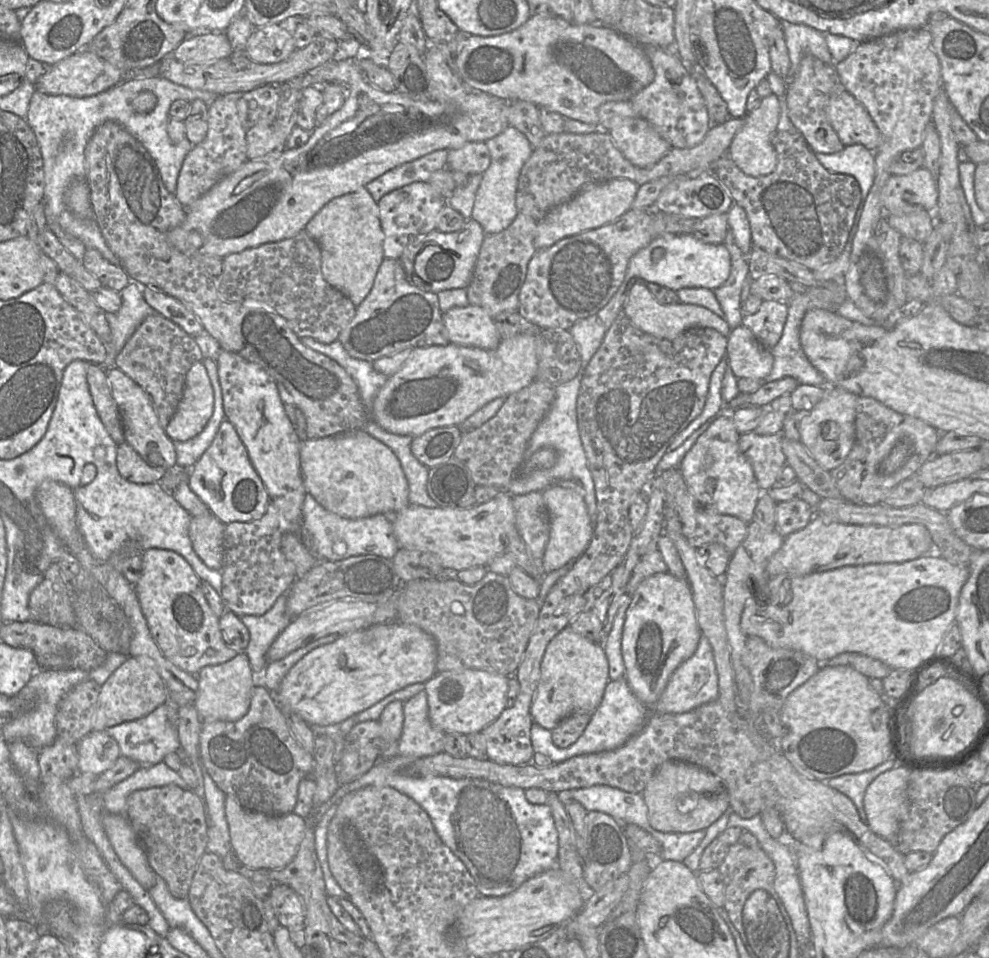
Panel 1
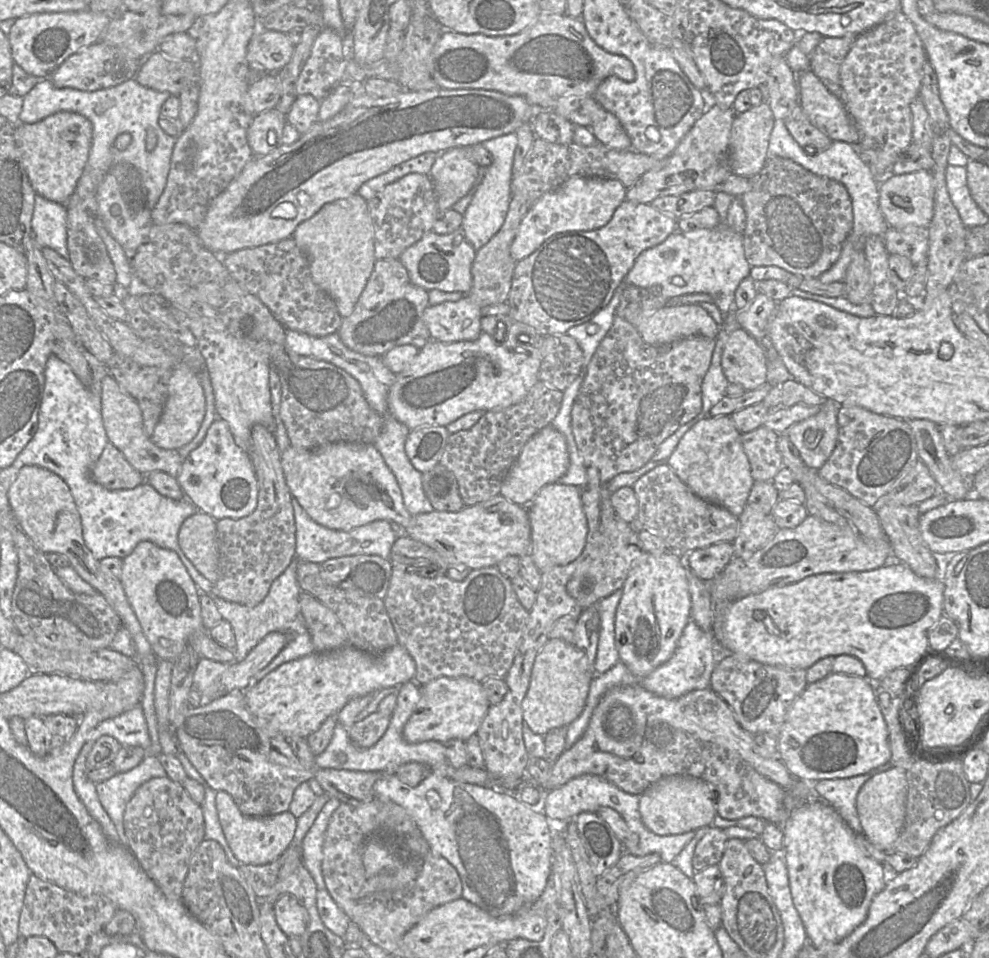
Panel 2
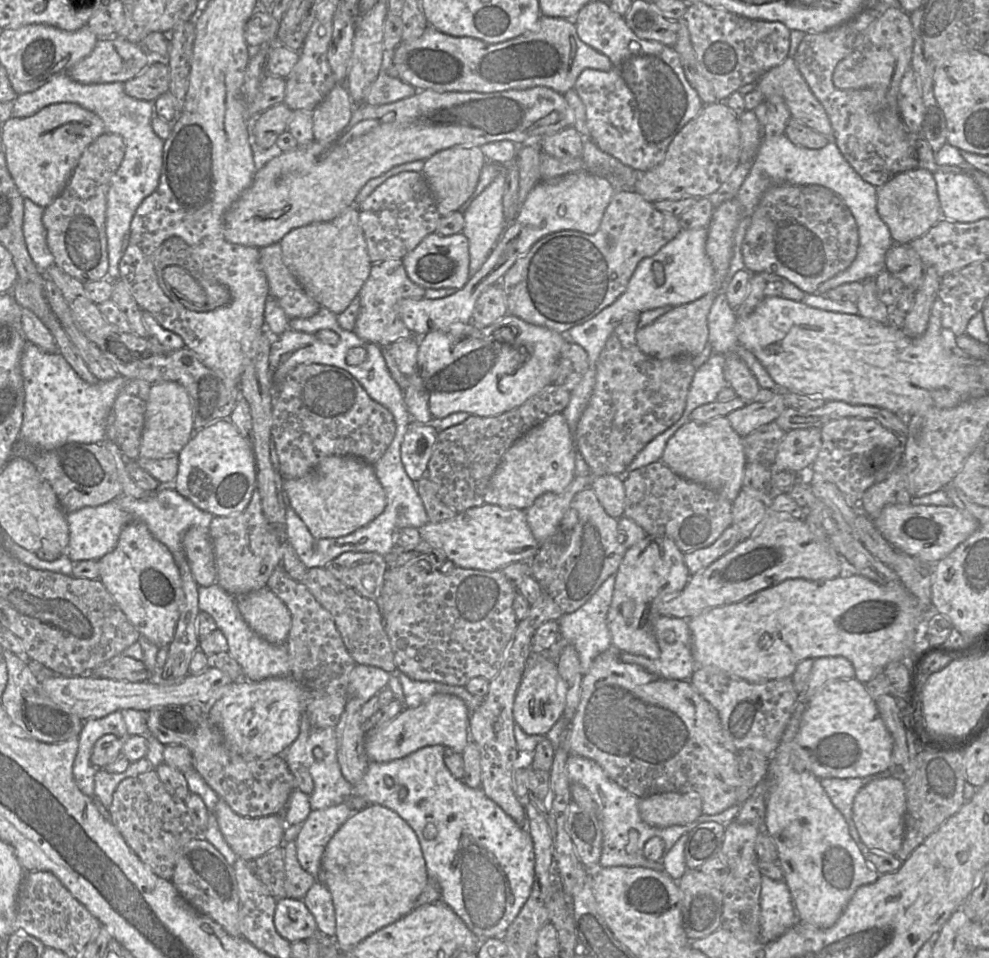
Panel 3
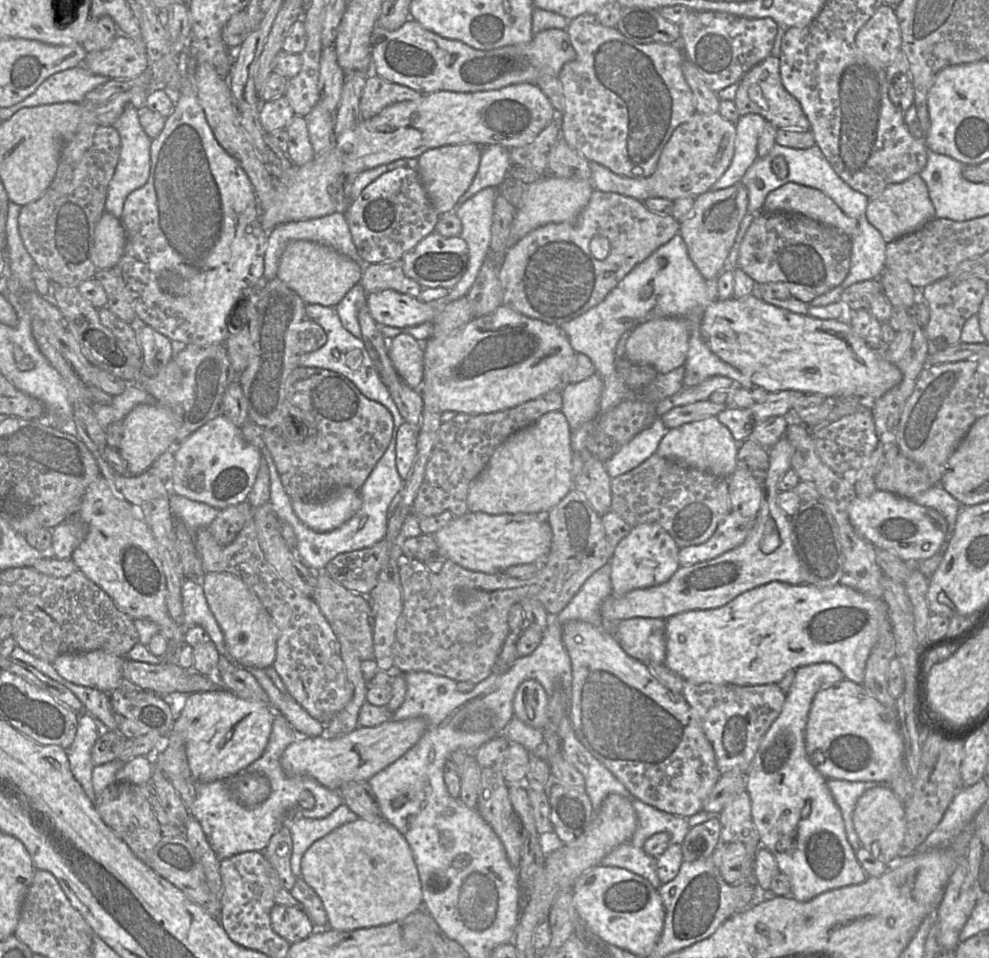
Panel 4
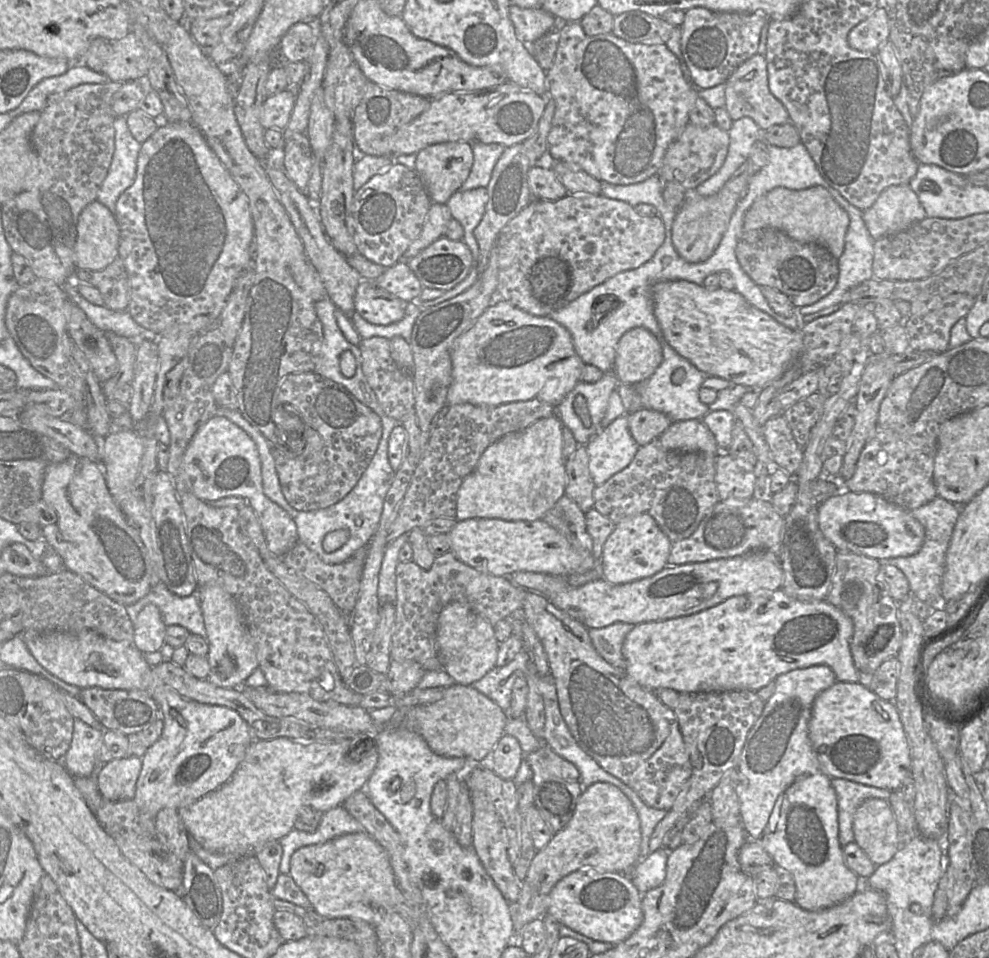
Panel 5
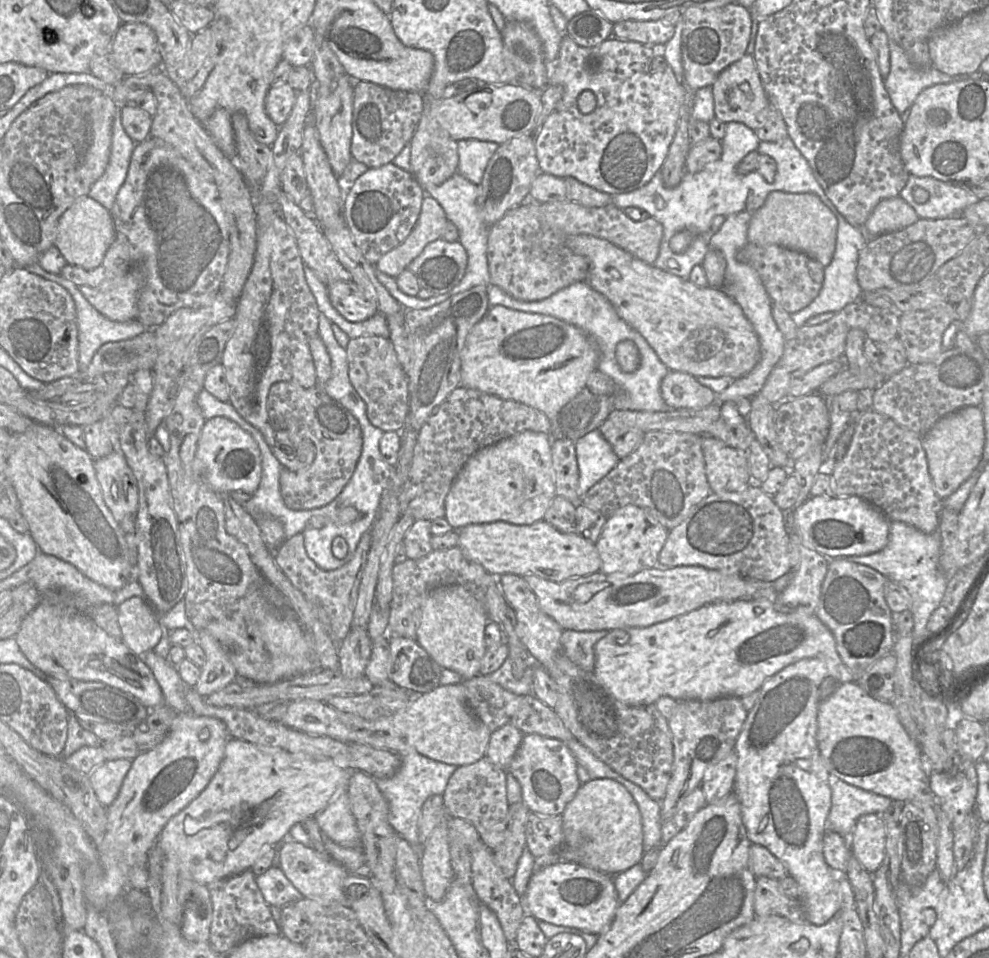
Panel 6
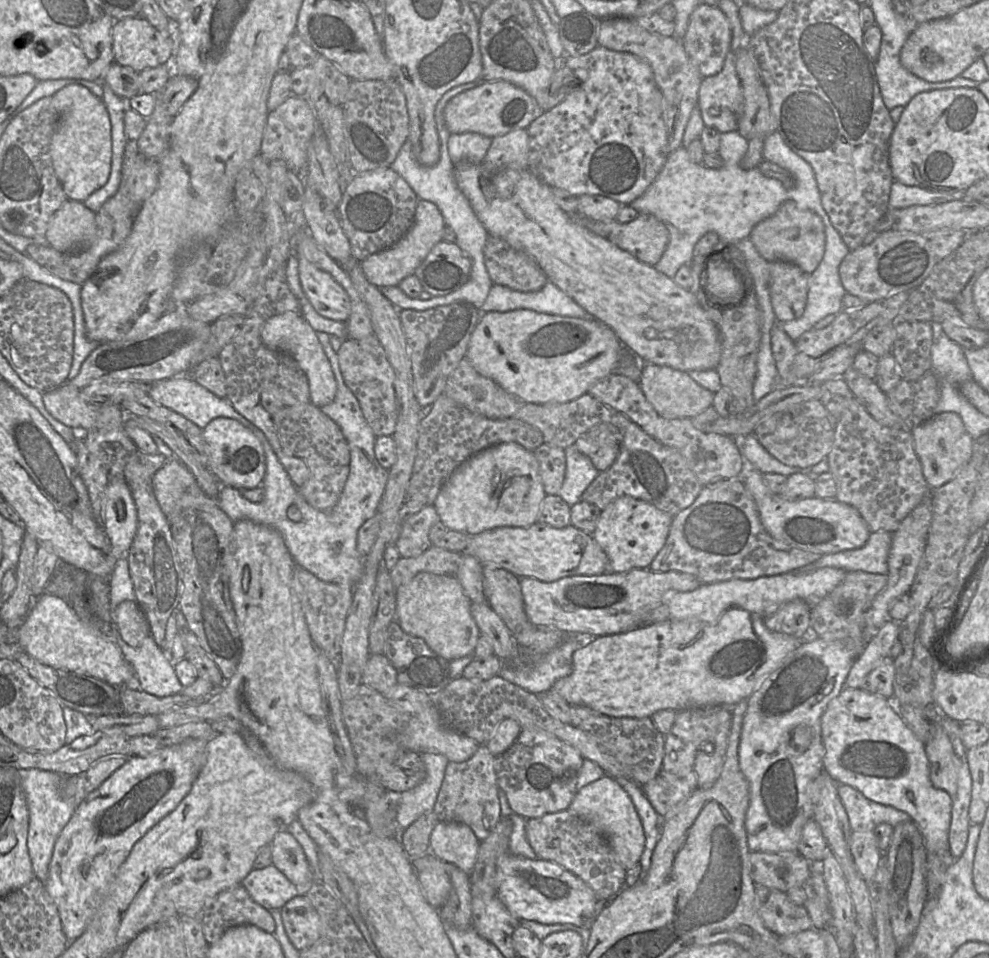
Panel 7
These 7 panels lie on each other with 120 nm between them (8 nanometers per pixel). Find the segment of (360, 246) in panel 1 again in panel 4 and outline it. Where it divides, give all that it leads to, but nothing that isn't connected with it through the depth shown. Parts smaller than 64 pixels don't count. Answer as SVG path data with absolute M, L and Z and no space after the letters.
M296 240L285 248L277 277L294 290L306 304L336 307L362 278L363 266L334 249L307 240Z

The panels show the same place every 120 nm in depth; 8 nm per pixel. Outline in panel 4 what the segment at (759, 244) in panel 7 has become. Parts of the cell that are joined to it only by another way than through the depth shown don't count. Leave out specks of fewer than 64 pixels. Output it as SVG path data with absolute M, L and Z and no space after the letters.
M786 183L771 191L764 200L761 212L800 214L841 230L851 240L857 235L856 219L846 215L822 191L796 183Z

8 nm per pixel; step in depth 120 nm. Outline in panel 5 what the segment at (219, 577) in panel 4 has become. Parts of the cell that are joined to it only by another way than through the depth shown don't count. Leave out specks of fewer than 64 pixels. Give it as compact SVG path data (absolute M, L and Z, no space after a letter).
M202 586L198 588L198 597L208 645L206 657L209 672L206 680L222 688L239 688L258 668L254 643L247 631L239 606L220 586Z

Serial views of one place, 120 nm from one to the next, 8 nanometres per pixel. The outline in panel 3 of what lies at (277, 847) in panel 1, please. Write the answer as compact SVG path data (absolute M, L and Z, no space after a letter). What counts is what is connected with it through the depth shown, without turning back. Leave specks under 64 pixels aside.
M221 798L213 813L222 836L239 858L251 861L283 844L287 825L280 813L244 817L236 814Z

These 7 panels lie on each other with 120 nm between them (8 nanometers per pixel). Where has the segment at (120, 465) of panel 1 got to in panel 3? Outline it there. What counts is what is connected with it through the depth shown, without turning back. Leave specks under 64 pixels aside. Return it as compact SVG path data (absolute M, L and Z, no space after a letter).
M18 439L11 458L28 460L36 467L41 477L51 485L66 514L83 507L99 506L122 495L114 460L102 444L70 442L47 451Z

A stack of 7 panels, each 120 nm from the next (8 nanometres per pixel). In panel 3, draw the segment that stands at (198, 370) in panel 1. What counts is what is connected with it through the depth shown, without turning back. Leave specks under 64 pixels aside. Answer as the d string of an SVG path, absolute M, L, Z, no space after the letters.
M172 381L152 385L144 414L139 457L162 459L167 456L177 455L190 440L192 430L192 408L185 388Z

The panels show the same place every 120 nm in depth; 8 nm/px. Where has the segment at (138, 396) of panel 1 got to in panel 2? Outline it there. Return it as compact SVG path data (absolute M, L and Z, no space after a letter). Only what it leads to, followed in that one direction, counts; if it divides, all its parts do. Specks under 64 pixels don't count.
M106 376L101 383L101 412L103 425L109 443L114 445L130 463L143 475L151 472L164 472L177 477L183 460L175 449L162 449L156 446L144 432L140 407L136 400L119 387L112 376Z

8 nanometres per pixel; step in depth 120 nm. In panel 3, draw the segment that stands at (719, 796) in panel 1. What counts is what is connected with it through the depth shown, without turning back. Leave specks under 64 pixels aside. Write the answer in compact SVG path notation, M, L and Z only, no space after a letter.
M667 792L640 799L638 808L645 823L666 828L697 820L702 815L702 800L696 792Z

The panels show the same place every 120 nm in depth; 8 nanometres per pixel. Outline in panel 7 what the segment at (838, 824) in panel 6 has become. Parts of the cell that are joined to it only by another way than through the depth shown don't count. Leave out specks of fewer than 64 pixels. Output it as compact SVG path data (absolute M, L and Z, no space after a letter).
M838 784L837 792L852 831L874 830L881 823L895 827L911 820L907 813L869 800L860 791L847 784Z

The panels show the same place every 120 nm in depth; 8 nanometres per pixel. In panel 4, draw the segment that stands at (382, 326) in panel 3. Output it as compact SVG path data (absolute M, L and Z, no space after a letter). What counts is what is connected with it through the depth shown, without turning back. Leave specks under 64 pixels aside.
M403 260L364 265L360 284L367 294L390 289L418 298L423 290L404 274Z

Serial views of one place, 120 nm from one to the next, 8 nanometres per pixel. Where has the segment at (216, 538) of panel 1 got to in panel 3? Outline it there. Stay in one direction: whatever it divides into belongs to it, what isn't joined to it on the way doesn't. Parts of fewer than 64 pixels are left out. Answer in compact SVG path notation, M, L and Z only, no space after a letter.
M199 526L189 528L182 538L182 548L198 586L215 584L216 571L208 529Z

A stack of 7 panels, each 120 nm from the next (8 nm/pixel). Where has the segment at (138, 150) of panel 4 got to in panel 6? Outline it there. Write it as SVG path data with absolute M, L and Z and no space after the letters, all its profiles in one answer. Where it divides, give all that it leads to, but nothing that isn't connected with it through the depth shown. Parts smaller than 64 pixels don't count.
M116 104L112 125L111 152L103 175L91 186L88 196L99 202L107 210L111 210L116 196L123 185L135 142L128 136L121 123L121 108Z

